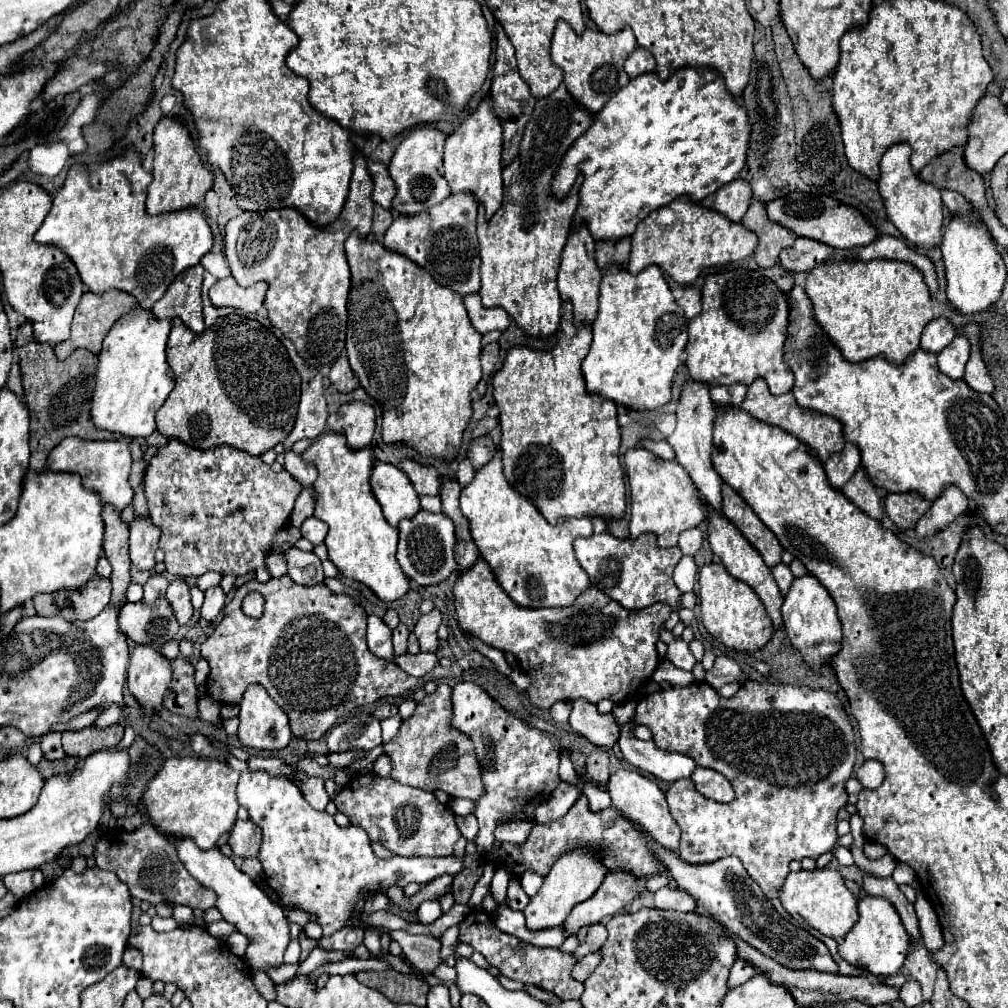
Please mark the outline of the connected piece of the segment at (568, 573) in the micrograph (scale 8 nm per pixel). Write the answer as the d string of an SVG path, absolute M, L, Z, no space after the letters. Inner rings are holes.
M496 453L486 467L476 471L474 481L462 489L460 507L462 515L470 521L470 535L480 557L490 565L496 581L514 603L530 609L568 607L590 587L588 573L574 553L574 539L592 535L590 517L550 525L542 519L534 503L518 495L506 481L500 453Z

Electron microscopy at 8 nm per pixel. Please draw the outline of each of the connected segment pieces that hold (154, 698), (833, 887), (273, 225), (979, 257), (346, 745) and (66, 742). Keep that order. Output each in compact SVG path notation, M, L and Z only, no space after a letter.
M136 645L130 665L128 665L128 689L142 705L142 713L156 715L164 709L164 693L170 685L172 671L170 661L166 661L154 647Z
M802 869L798 873L788 873L784 885L778 891L778 897L784 909L796 921L802 921L806 927L812 927L832 939L842 939L858 921L858 911L856 911L858 899L844 885L842 875L832 869L814 869L814 871Z
M356 155L344 209L326 229L310 225L296 209L272 209L262 213L244 211L226 225L224 243L232 277L242 287L256 281L268 283L264 299L268 319L296 345L298 355L308 367L332 365L332 361L344 353L348 323L346 303L350 291L344 241L350 231L358 231L362 237L370 233L372 209L372 179L364 155Z
M974 211L970 219L952 217L948 227L944 227L942 257L946 267L946 297L950 309L962 315L974 315L986 311L998 301L1006 281L1006 267L1000 257L1000 249Z
M356 713L348 717L344 723L334 727L328 733L328 751L330 753L342 753L342 751L370 751L376 745L382 745L382 735L380 735L380 721L368 713Z
M112 725L108 729L88 727L76 733L62 733L62 747L66 755L92 755L92 751L110 749L118 745L124 737L124 727Z

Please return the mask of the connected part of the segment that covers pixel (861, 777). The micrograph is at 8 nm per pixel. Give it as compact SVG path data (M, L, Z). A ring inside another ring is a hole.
M866 761L858 771L856 779L866 787L866 789L876 789L884 781L884 767L880 761Z

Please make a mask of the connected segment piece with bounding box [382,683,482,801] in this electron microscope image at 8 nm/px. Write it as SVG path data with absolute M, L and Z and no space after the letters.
M440 683L434 693L426 695L418 703L412 717L402 721L396 737L384 743L384 753L392 759L390 777L402 785L418 787L424 791L444 791L454 799L478 799L482 795L482 777L480 763L474 755L474 745L470 739L450 727L452 717L452 689L446 683Z

